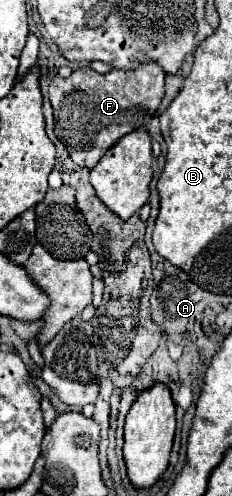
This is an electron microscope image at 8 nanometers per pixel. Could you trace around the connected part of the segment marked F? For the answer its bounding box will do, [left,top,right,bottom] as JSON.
[49,63,165,169]

